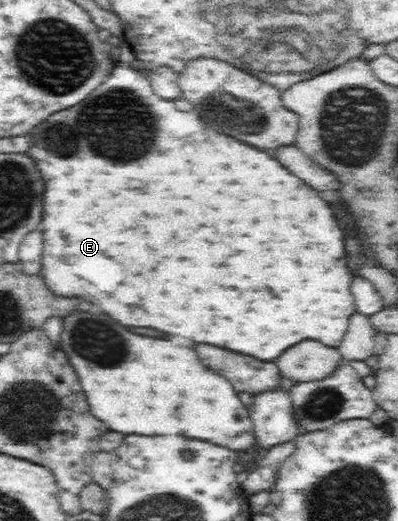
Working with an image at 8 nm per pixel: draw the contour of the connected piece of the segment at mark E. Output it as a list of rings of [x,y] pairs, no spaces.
[[[127,90],[105,92],[99,98],[89,96],[67,110],[51,114],[25,136],[28,142],[23,154],[35,162],[45,184],[43,220],[39,224],[43,232],[40,277],[55,297],[85,298],[123,326],[153,328],[165,334],[185,336],[197,344],[235,350],[261,362],[273,362],[289,346],[303,340],[319,340],[336,349],[341,344],[349,326],[349,316],[356,312],[349,292],[351,276],[347,276],[347,266],[343,266],[343,230],[339,230],[339,224],[331,214],[331,206],[269,154],[215,132],[203,120],[197,120],[195,114],[179,112],[175,110],[175,104],[171,108],[171,102],[161,100],[155,93],[145,102],[145,98]]]

